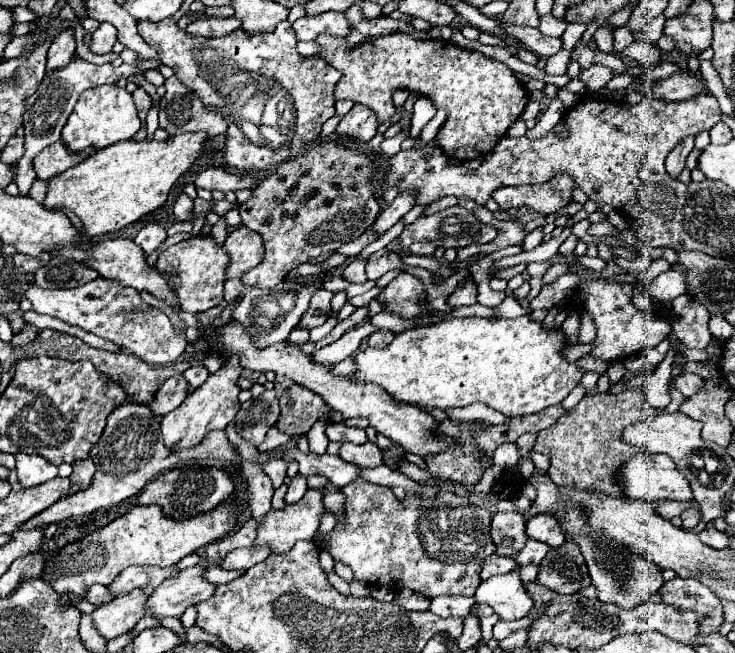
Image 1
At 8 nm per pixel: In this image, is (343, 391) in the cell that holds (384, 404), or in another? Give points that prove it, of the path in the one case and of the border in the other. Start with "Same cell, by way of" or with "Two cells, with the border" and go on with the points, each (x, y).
Same cell, by way of (367, 402)

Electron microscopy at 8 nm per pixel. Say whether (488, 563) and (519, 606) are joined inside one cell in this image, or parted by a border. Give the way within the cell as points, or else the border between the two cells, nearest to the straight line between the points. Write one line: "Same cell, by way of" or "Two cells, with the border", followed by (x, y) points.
Two cells, with the border (482, 581), (488, 580), (489, 578), (491, 578), (491, 576), (508, 574), (509, 572), (512, 572), (515, 569), (516, 563)

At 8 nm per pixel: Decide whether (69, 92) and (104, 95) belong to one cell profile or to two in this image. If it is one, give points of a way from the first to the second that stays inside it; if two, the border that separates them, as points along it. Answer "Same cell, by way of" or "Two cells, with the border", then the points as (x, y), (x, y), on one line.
Two cells, with the border (62, 140), (63, 128), (69, 116), (71, 116), (71, 112), (75, 109), (79, 96), (85, 90), (95, 88), (95, 86), (116, 84)

